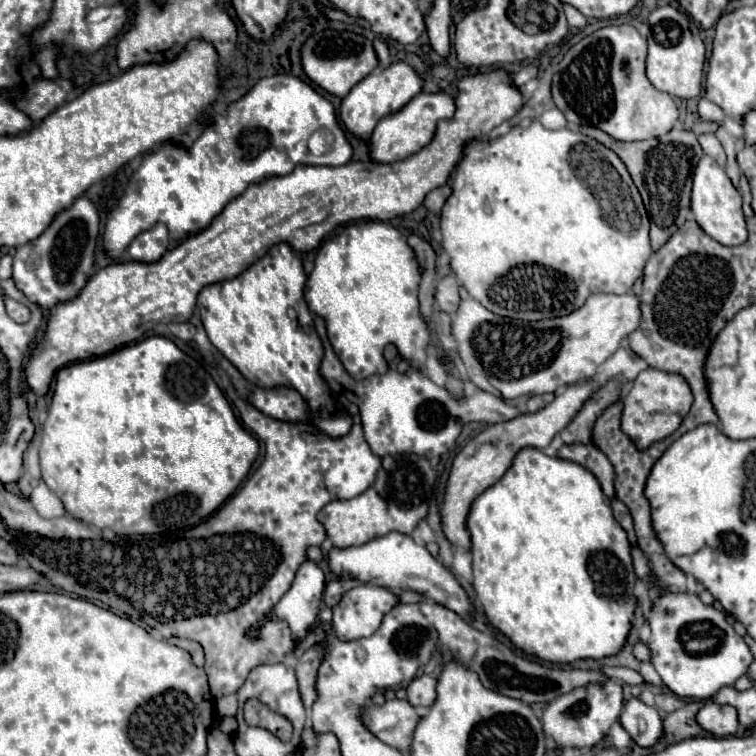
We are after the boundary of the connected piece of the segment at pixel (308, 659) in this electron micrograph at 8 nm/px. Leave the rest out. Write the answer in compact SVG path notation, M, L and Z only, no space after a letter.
M313 645L309 651L305 651L297 665L295 665L295 675L297 675L297 683L299 683L299 693L301 693L301 701L305 709L311 709L317 691L315 691L315 679L317 679L317 669L319 669L319 661L321 661L321 645Z

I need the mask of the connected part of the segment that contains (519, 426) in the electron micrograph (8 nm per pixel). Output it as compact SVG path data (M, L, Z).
M591 381L579 383L579 385L571 385L567 387L563 393L557 393L557 397L553 399L553 403L549 403L545 409L541 409L539 413L525 413L519 415L511 421L505 423L497 423L487 427L485 431L481 431L475 439L471 439L465 449L455 457L451 473L449 473L449 481L447 481L447 491L445 491L445 501L441 507L441 515L443 515L443 531L445 537L461 547L469 547L471 545L471 535L467 531L467 517L471 511L473 501L491 485L495 485L505 471L511 467L515 455L525 449L525 447L533 447L533 449L545 449L551 439L561 433L561 429L573 419L573 415L577 413L577 409L581 409L583 401L589 397L589 393L595 389L597 385Z

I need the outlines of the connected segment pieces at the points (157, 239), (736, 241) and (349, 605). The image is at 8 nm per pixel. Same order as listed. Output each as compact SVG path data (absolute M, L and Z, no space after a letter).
M155 225L149 231L139 233L131 245L129 245L129 255L135 261L157 261L169 247L169 233L165 225Z
M703 157L695 171L693 171L693 193L691 193L691 211L695 215L695 221L701 225L701 229L713 237L721 245L741 245L747 241L747 225L743 215L743 197L727 177L725 169L711 161L711 157Z
M357 585L333 607L333 629L343 641L371 637L383 615L399 603L399 595L377 585Z

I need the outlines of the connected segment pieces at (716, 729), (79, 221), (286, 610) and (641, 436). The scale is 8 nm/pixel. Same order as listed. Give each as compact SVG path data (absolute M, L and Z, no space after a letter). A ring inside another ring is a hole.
M707 703L699 709L697 723L713 737L729 737L737 733L737 711L731 705Z
M79 197L71 207L61 211L41 233L41 237L17 247L13 271L15 283L25 297L41 309L53 309L59 303L73 301L87 285L95 265L95 245L99 237L99 213L87 197Z
M305 559L295 575L289 593L285 593L285 597L273 609L273 617L287 619L293 631L293 639L303 641L307 635L307 627L315 623L323 589L325 589L323 571L313 561Z
M647 369L639 373L631 391L623 397L623 415L621 431L637 445L639 451L645 451L649 445L669 437L683 421L683 415L689 413L693 395L683 377L675 373L665 373L659 369Z

